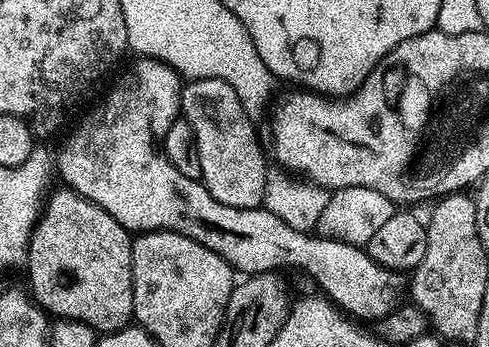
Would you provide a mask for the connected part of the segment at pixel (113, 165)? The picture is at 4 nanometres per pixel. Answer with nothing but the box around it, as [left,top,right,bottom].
[57,59,401,319]

